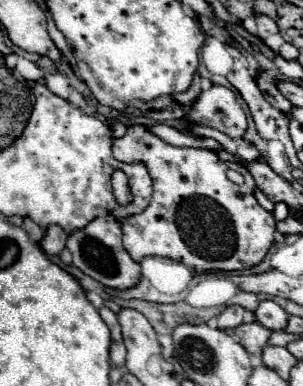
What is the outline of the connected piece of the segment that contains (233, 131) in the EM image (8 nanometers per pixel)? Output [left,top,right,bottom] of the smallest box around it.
[186,85,246,139]

